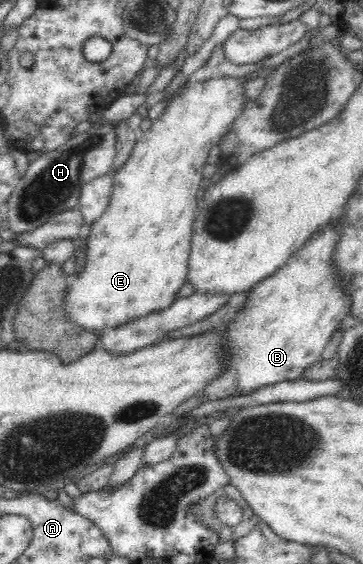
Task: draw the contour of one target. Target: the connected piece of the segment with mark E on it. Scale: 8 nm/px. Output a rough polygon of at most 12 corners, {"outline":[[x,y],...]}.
{"outline":[[192,83],[138,133],[68,285],[72,322],[185,283],[208,152],[250,102]]}

